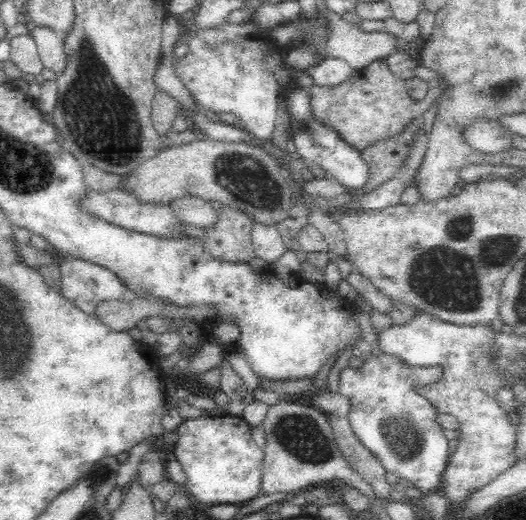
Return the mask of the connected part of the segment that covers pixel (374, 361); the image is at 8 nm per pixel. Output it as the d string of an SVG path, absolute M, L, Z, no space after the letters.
M379 350L377 355L364 356L363 365L359 369L351 369L347 366L341 371L338 393L350 404L346 419L349 421L354 437L369 449L387 473L393 473L400 479L407 479L420 491L429 493L438 491L441 486L442 477L451 458L449 453L451 439L447 439L445 428L438 423L440 411L428 398L417 393L418 382L415 379L415 371L417 371L415 366L407 364L404 358Z

